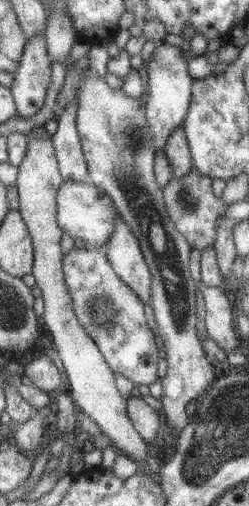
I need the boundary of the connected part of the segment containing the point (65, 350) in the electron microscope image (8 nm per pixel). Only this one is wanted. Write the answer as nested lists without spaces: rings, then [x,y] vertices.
[[[31,130],[30,147],[26,159],[19,167],[17,183],[19,211],[34,239],[35,265],[32,275],[36,284],[42,287],[44,297],[44,318],[49,333],[53,337],[56,357],[67,374],[69,388],[79,411],[89,416],[112,441],[114,447],[125,451],[140,463],[141,471],[146,470],[147,441],[140,435],[130,419],[127,397],[117,386],[117,374],[112,371],[98,344],[90,338],[74,311],[73,299],[66,286],[64,274],[64,253],[62,253],[62,229],[58,225],[58,194],[65,182],[55,152],[53,136],[41,137]]]

